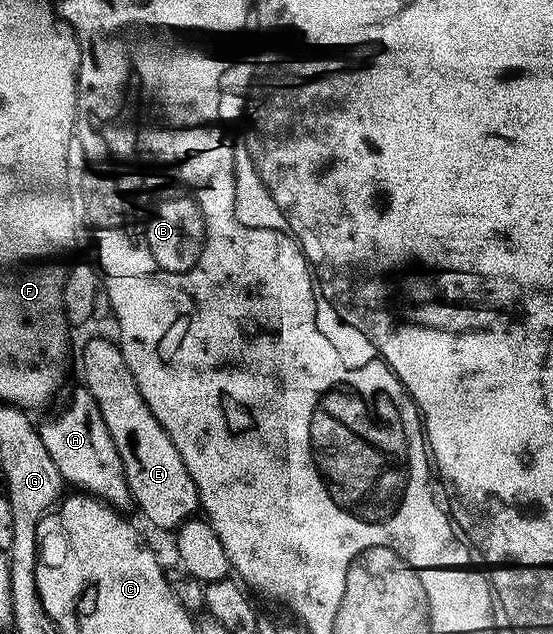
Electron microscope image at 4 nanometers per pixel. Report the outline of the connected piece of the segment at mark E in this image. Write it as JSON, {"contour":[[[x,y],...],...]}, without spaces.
{"contour":[[[114,339],[111,340],[91,340],[83,348],[83,380],[87,392],[93,394],[93,402],[97,402],[97,406],[101,412],[101,418],[105,420],[105,426],[109,428],[109,434],[113,438],[113,442],[117,446],[117,454],[121,454],[121,462],[123,463],[124,474],[127,476],[127,486],[131,491],[131,499],[134,507],[143,511],[143,516],[155,528],[164,528],[168,534],[174,533],[186,521],[192,519],[200,511],[199,491],[193,482],[193,478],[189,474],[189,470],[185,470],[185,462],[181,462],[181,454],[177,454],[177,446],[173,446],[173,438],[169,438],[169,434],[165,434],[165,430],[161,426],[161,422],[157,422],[157,418],[153,414],[153,410],[149,410],[149,406],[145,402],[145,398],[141,394],[141,390],[137,386],[137,382],[133,378],[133,374],[129,370],[129,366],[123,357],[123,351],[119,348],[118,343]]]}

